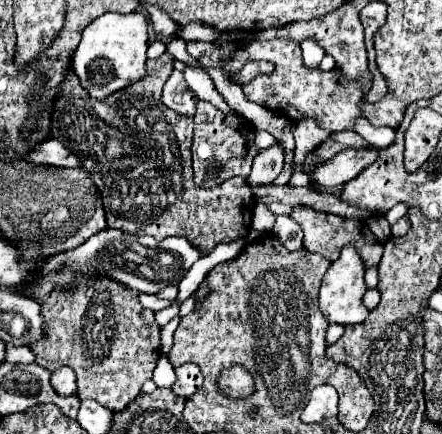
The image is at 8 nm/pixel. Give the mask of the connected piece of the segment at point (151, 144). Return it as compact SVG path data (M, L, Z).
M169 51L159 59L149 59L147 75L141 81L113 93L105 101L89 99L89 95L85 95L85 89L77 83L77 75L69 71L61 87L61 95L55 101L57 111L53 117L53 137L65 143L81 159L81 167L93 175L107 213L107 227L121 229L123 233L131 235L151 235L157 241L173 235L185 237L203 255L207 255L211 251L211 243L229 243L249 233L255 197L247 179L243 177L229 179L229 183L223 183L215 189L201 189L193 183L193 119L177 115L161 103L161 87L165 85L165 79L173 73L173 61L175 57Z

